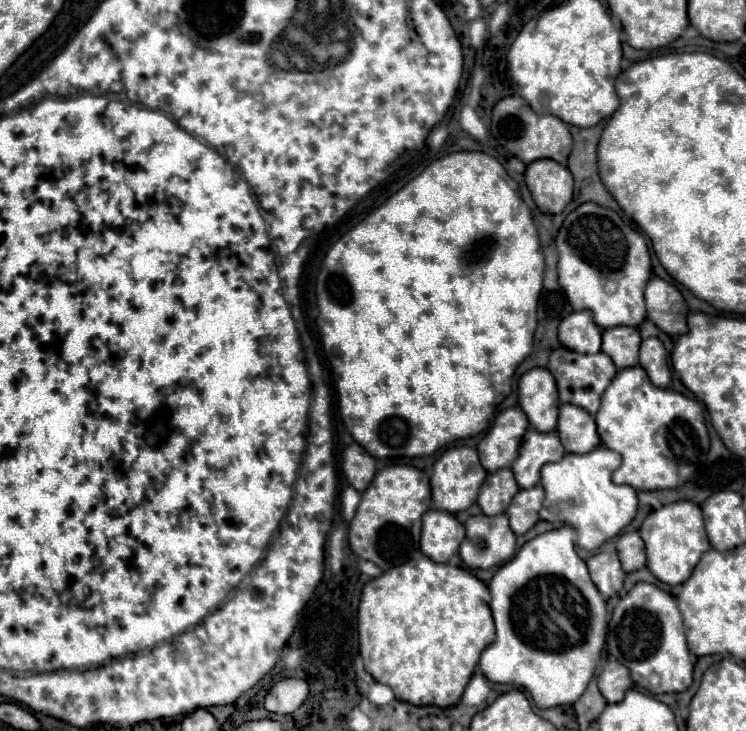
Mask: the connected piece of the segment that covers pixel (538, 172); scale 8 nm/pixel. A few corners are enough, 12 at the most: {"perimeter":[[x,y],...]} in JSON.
{"perimeter":[[553,159],[525,169],[543,213],[561,213],[573,199],[573,175]]}

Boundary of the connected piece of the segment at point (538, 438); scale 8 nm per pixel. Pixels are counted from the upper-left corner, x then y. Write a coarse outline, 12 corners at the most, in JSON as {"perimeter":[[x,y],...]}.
{"perimeter":[[527,429],[511,471],[521,489],[545,463],[563,459],[555,431]]}

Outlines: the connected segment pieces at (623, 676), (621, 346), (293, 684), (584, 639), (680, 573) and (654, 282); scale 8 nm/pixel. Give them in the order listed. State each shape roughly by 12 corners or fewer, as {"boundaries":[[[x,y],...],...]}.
{"boundaries":[[[605,665],[597,685],[607,703],[619,703],[633,685],[627,667]],[[635,327],[603,331],[601,351],[617,369],[639,365]],[[281,679],[265,697],[265,709],[289,715],[303,705],[309,685]],[[573,529],[489,583],[479,669],[539,709],[575,703],[607,635]],[[677,501],[643,521],[647,569],[689,579],[711,549],[699,505]],[[661,277],[645,289],[647,319],[671,337],[687,333],[689,307]]]}

